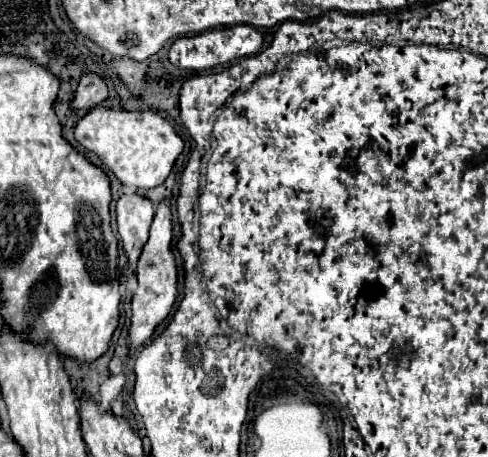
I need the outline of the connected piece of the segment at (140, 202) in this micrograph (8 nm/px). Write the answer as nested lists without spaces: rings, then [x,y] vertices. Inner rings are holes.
[[[126,192],[116,204],[118,214],[118,234],[122,238],[124,250],[134,264],[148,240],[148,228],[154,218],[154,204],[136,192]]]

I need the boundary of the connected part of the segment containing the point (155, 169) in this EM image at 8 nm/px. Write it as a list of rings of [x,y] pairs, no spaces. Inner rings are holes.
[[[94,106],[78,122],[74,136],[86,150],[98,154],[98,158],[122,180],[122,184],[136,186],[138,190],[160,186],[184,150],[182,138],[156,112],[130,112],[124,108],[112,110],[108,106]]]

